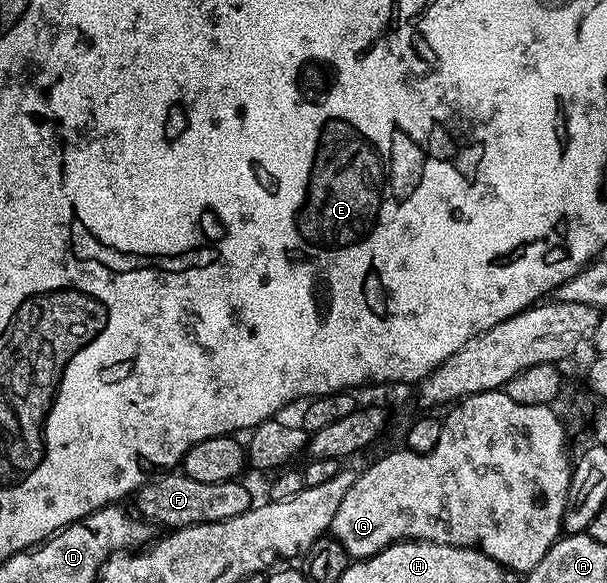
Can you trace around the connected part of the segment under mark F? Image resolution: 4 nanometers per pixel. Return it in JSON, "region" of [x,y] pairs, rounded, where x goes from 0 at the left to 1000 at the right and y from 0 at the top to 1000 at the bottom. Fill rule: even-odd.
{"region":[[[260,813],[242,822],[219,852],[226,883],[247,894],[249,901],[269,899],[269,907],[292,909],[318,899],[369,895],[402,882],[415,868],[412,844],[399,832],[397,822],[376,827],[323,827],[305,813]],[[293,815],[293,816],[287,816]]]}

